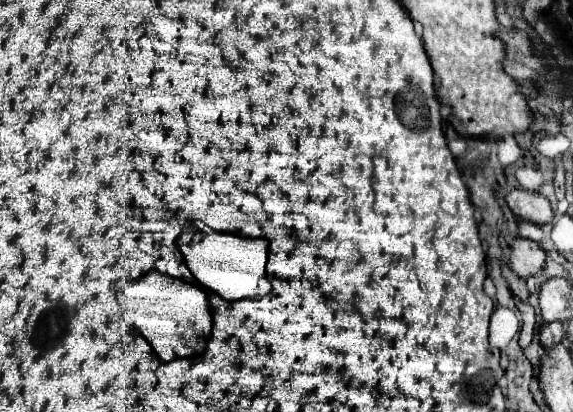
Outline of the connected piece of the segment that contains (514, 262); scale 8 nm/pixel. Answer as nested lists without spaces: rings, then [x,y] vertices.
[[[518,237],[512,243],[508,265],[518,277],[528,279],[532,275],[540,275],[544,271],[544,263],[546,263],[546,251],[538,243],[522,237]]]

